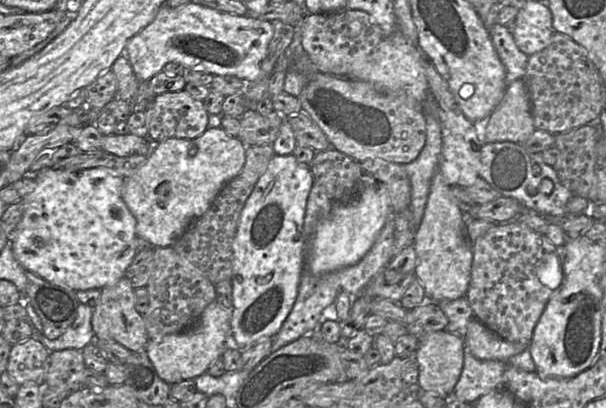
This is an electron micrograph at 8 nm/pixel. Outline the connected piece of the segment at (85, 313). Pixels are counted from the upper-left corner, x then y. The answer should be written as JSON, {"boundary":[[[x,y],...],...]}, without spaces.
{"boundary":[[[79,303],[74,322],[60,337],[50,340],[34,329],[33,336],[30,338],[40,341],[50,352],[64,349],[82,350],[95,340],[92,329],[93,311],[94,308]]]}

